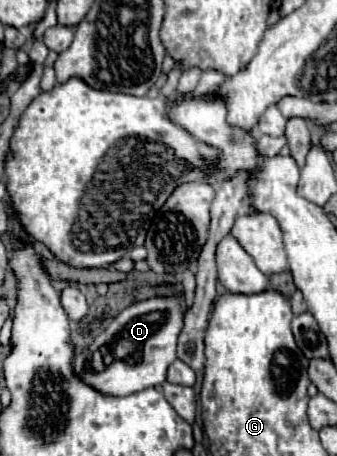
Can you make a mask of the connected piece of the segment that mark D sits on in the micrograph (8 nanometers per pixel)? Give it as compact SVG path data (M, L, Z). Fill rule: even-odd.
M155 297L133 303L93 339L89 351L73 359L73 371L89 387L103 391L103 395L125 397L145 387L157 387L165 381L167 367L177 359L175 347L181 327L183 311L177 297Z

